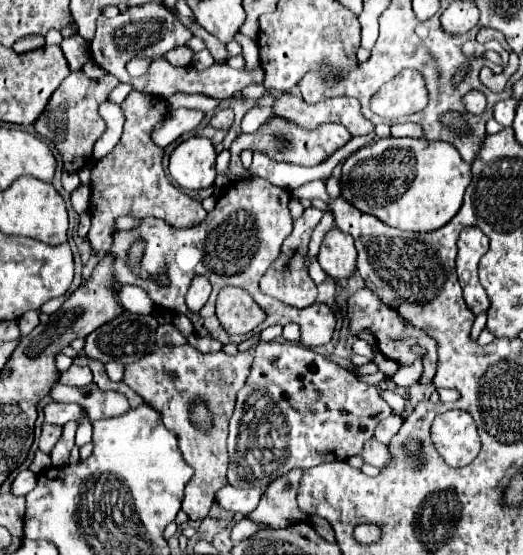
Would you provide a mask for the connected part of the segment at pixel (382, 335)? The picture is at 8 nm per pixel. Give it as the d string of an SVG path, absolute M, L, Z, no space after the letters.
M360 289L358 293L354 293L350 299L348 299L348 319L349 329L356 336L359 335L360 329L364 327L370 327L374 333L376 333L376 341L378 341L378 349L392 361L396 361L398 365L410 365L414 361L414 355L410 353L410 347L414 343L420 343L422 347L428 349L428 355L424 357L424 371L422 371L422 377L420 377L420 383L430 383L434 373L436 373L436 363L438 363L438 345L432 337L428 337L424 331L416 329L414 325L410 325L408 321L404 321L396 309L384 305L380 301L378 295L374 295L370 289Z

